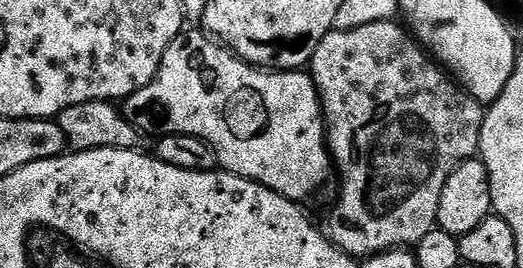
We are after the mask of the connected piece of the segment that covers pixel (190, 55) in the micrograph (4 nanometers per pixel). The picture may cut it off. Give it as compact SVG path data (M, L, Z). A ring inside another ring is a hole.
M191 29L185 30L177 39L170 41L170 45L162 57L162 65L154 77L154 81L150 81L150 85L138 89L133 95L123 100L122 110L124 116L136 126L136 130L145 136L189 135L190 137L198 137L202 141L206 141L206 145L210 145L210 149L214 149L216 162L223 170L230 172L231 175L237 175L243 179L261 183L266 189L270 189L274 193L286 197L292 203L303 204L305 202L304 199L310 198L327 181L328 174L331 176L334 171L334 164L328 149L326 128L324 126L324 108L320 105L320 94L314 85L311 74L304 69L297 69L295 71L277 71L272 69L267 71L254 67L252 64L245 63L244 60L236 58L223 43L209 37L200 29L197 29L197 31L191 31Z

